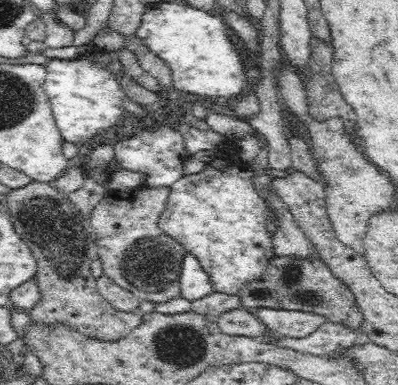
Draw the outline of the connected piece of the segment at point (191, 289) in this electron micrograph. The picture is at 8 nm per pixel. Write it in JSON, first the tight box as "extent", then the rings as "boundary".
{"extent":[180,253,213,301],"boundary":[[[187,253],[184,256],[180,275],[180,295],[184,299],[194,301],[213,292],[211,277],[197,257]]]}

